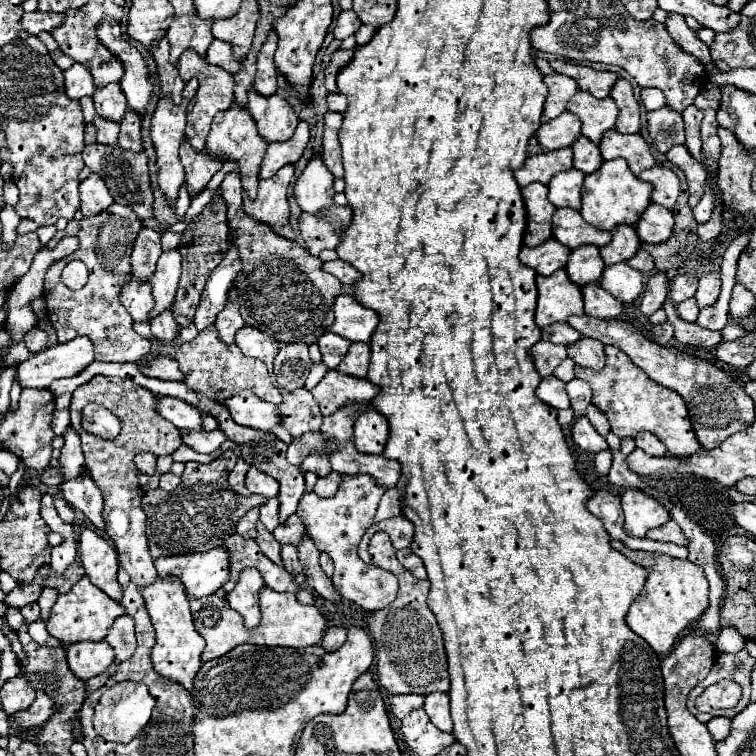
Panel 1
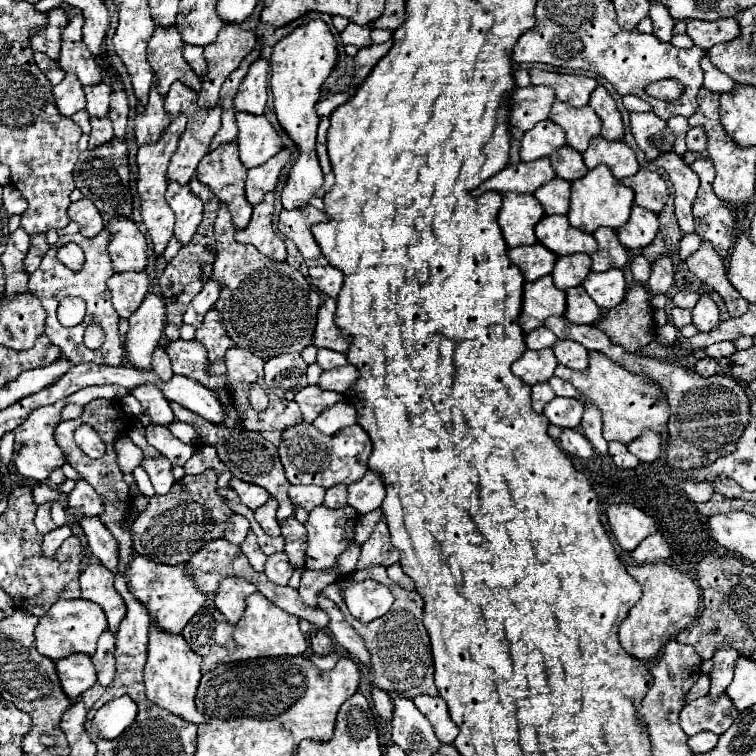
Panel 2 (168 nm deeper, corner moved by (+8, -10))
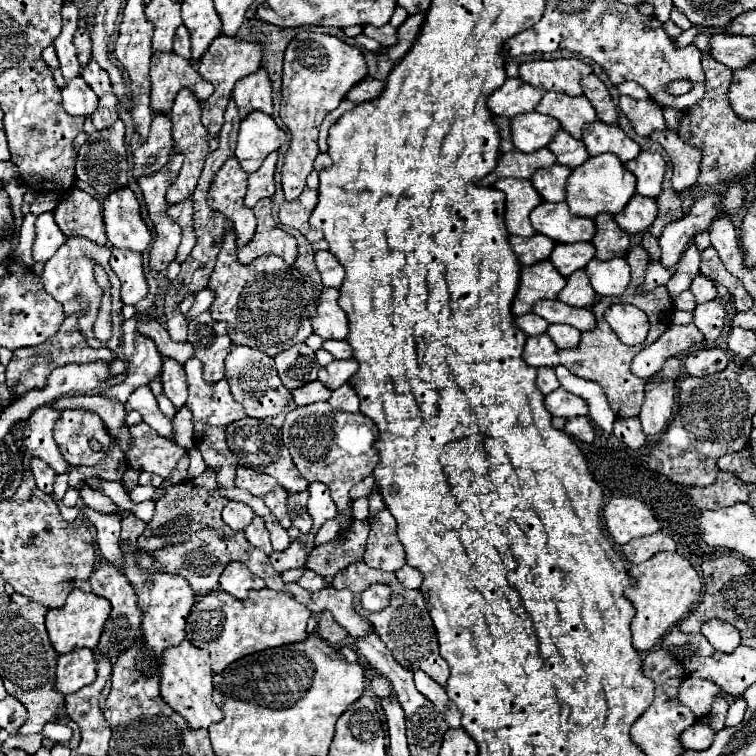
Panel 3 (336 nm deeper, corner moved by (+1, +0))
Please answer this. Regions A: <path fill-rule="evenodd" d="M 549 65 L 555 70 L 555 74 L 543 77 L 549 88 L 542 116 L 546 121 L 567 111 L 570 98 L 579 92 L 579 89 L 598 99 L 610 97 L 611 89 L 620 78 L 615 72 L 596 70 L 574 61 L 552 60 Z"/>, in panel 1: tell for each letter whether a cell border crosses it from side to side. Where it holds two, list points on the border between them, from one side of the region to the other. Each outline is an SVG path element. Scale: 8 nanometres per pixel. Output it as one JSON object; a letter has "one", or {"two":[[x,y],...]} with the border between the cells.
{"A":{"two":[[555,73],[568,75],[579,88]]}}

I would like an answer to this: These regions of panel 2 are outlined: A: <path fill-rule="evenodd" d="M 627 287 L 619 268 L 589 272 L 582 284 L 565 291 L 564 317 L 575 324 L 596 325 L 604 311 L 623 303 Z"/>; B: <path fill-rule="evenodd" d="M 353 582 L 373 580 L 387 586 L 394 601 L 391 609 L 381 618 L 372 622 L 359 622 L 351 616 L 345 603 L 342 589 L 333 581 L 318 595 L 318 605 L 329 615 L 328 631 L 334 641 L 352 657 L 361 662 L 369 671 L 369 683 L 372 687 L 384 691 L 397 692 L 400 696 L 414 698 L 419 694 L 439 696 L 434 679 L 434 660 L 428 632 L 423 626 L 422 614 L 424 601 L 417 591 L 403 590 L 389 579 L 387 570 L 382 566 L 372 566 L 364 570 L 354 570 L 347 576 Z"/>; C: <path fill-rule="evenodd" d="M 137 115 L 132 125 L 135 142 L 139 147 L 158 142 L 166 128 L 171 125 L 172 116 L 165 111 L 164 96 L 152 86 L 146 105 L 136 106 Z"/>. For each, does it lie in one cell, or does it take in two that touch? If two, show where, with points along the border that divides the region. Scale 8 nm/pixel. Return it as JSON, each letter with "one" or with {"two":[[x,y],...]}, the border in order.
{"A":{"two":[[580,284],[591,298],[603,311]]},"B":{"two":[[321,593],[338,607],[342,616],[364,640],[370,654],[370,671]]},"C":"one"}

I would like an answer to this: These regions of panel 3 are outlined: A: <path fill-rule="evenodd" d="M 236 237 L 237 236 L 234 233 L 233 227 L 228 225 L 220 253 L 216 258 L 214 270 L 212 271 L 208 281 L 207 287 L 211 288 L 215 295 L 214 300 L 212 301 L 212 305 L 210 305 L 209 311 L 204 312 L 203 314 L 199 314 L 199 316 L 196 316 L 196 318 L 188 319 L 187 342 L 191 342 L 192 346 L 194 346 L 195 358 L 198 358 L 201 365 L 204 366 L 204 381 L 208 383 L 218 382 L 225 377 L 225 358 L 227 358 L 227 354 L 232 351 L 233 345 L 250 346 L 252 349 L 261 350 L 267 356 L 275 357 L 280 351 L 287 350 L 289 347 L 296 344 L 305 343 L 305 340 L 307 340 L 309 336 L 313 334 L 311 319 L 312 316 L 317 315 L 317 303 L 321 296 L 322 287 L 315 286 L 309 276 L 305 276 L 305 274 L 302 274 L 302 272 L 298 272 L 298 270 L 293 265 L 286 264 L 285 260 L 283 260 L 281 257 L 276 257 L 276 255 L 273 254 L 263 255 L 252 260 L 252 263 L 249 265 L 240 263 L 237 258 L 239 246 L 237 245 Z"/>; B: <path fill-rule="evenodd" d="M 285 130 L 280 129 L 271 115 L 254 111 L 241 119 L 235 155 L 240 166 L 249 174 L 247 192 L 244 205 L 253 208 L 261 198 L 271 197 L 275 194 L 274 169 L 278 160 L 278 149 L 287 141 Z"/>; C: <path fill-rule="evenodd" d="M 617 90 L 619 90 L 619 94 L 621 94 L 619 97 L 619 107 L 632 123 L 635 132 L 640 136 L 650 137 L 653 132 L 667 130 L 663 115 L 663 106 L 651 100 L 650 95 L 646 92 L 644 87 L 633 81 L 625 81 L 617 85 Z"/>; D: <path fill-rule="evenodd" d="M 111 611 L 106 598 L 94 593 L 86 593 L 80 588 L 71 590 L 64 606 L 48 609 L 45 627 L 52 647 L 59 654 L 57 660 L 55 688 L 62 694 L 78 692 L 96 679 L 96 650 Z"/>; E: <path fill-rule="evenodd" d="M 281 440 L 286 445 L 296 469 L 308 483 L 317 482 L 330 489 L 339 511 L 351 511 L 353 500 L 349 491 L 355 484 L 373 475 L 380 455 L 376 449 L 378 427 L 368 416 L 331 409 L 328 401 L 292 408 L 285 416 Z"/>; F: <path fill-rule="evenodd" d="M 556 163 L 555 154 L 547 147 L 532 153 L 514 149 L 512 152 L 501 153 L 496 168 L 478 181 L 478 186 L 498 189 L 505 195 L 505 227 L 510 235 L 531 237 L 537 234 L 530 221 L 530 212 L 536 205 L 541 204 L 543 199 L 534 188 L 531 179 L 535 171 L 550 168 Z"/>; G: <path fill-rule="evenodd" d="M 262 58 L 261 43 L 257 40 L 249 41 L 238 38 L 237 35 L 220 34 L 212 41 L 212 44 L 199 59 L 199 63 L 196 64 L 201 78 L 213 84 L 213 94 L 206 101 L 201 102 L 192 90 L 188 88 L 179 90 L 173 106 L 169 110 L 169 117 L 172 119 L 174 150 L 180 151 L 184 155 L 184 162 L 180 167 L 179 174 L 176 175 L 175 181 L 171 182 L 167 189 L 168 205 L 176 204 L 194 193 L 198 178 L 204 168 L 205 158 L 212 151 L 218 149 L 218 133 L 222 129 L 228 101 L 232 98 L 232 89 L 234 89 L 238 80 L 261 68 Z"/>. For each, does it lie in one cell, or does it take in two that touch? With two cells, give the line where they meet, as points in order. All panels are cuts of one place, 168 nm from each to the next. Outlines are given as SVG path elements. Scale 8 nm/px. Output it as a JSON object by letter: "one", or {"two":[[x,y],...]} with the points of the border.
{"A":{"two":[[209,311],[216,320],[221,320],[226,325],[226,331],[233,344]]},"B":{"two":[[276,151],[272,151],[259,167],[249,175]]},"C":{"two":[[621,95],[630,95],[637,99],[649,99]]},"D":{"two":[[95,651],[88,647],[77,647],[59,655]]},"E":"one","F":{"two":[[530,180],[511,176],[500,177],[492,187]]},"G":{"two":[[203,102],[200,114],[201,123],[213,136],[217,137]]}}

